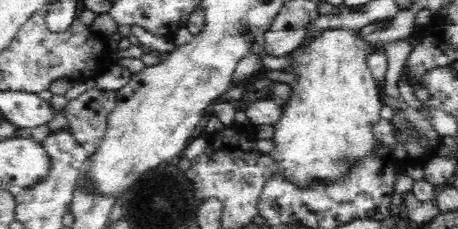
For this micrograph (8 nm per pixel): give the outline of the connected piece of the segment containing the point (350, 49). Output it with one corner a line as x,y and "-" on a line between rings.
341,28
324,30
308,41
308,52
304,52
298,58
290,58
289,54
278,57
270,55
265,52
262,40
254,43
249,52
262,57
265,71
282,71
283,68
289,66
296,68
298,82
294,86
292,98
284,104
286,108
284,116
272,125
275,135
271,140
276,146
271,154
267,154
279,165
281,173
296,188
308,188
310,184
316,184
317,180
338,181
349,174
351,163
376,153
378,140
374,138
372,130
381,119
380,113
383,106
374,75
367,64
367,56
372,52
372,48
370,44
364,44
362,36
356,36
354,30
342,30

